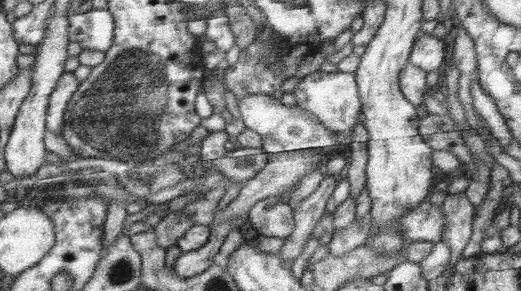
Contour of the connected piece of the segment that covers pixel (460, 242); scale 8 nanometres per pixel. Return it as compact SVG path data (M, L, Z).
M464 192L456 193L456 195L447 194L441 209L444 220L446 220L441 241L444 241L452 252L447 267L452 269L453 274L460 255L462 255L472 237L472 220L476 216L477 209L466 198Z

